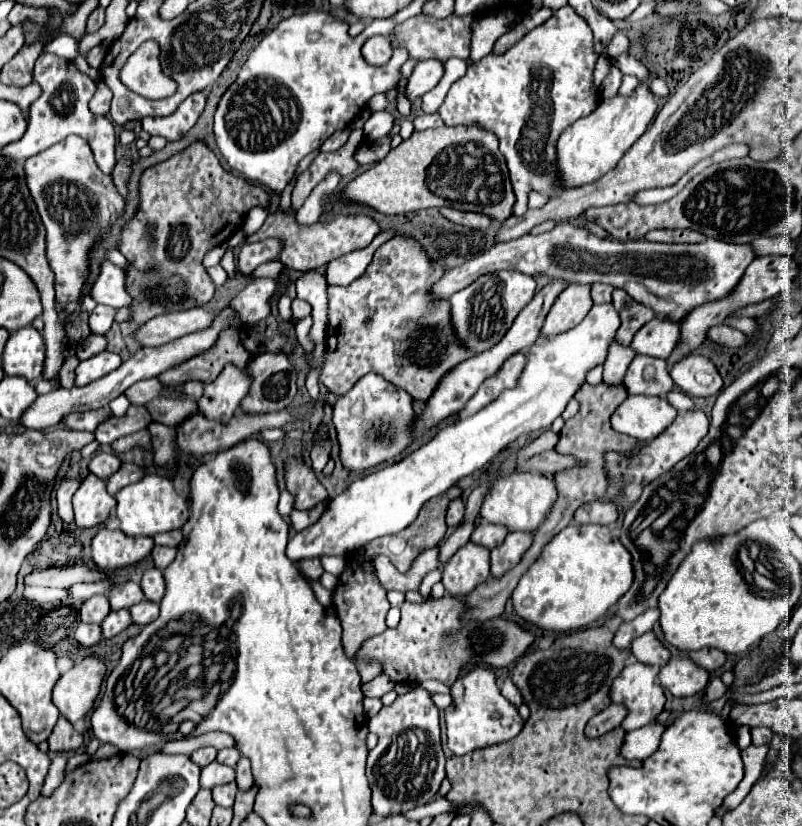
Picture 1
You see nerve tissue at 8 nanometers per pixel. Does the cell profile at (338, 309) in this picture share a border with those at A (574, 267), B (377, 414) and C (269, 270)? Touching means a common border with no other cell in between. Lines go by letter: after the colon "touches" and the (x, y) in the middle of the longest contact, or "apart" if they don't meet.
A: touches (431, 285)
B: touches (384, 379)
C: apart

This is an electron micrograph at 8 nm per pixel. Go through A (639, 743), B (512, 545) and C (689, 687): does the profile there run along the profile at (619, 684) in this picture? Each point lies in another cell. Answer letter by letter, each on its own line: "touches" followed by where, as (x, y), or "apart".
A: touches (640, 727)
B: apart
C: touches (659, 683)

